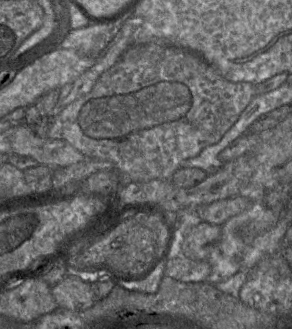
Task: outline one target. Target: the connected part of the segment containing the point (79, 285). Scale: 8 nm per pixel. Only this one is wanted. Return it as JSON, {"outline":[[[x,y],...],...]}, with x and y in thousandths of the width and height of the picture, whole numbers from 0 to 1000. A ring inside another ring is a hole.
{"outline":[[[229,836],[175,888],[199,933],[240,945],[288,945],[329,921],[312,860],[253,839]]]}

